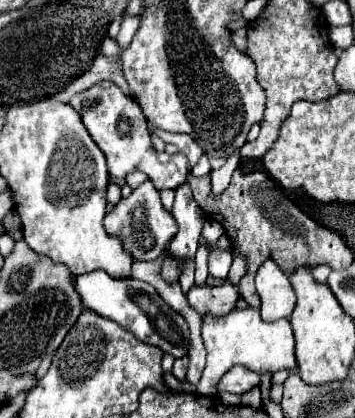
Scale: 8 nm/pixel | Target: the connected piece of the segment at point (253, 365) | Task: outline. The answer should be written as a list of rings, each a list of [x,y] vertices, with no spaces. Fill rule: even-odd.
[[[234,309],[226,317],[214,319],[204,317],[202,325],[202,339],[206,347],[206,369],[202,373],[200,383],[196,385],[196,393],[200,395],[212,395],[216,383],[220,377],[232,369],[234,365],[242,365],[246,369],[252,369],[254,373],[276,373],[280,369],[294,371],[296,369],[296,357],[294,357],[294,335],[288,319],[266,323],[260,319],[258,309]]]

